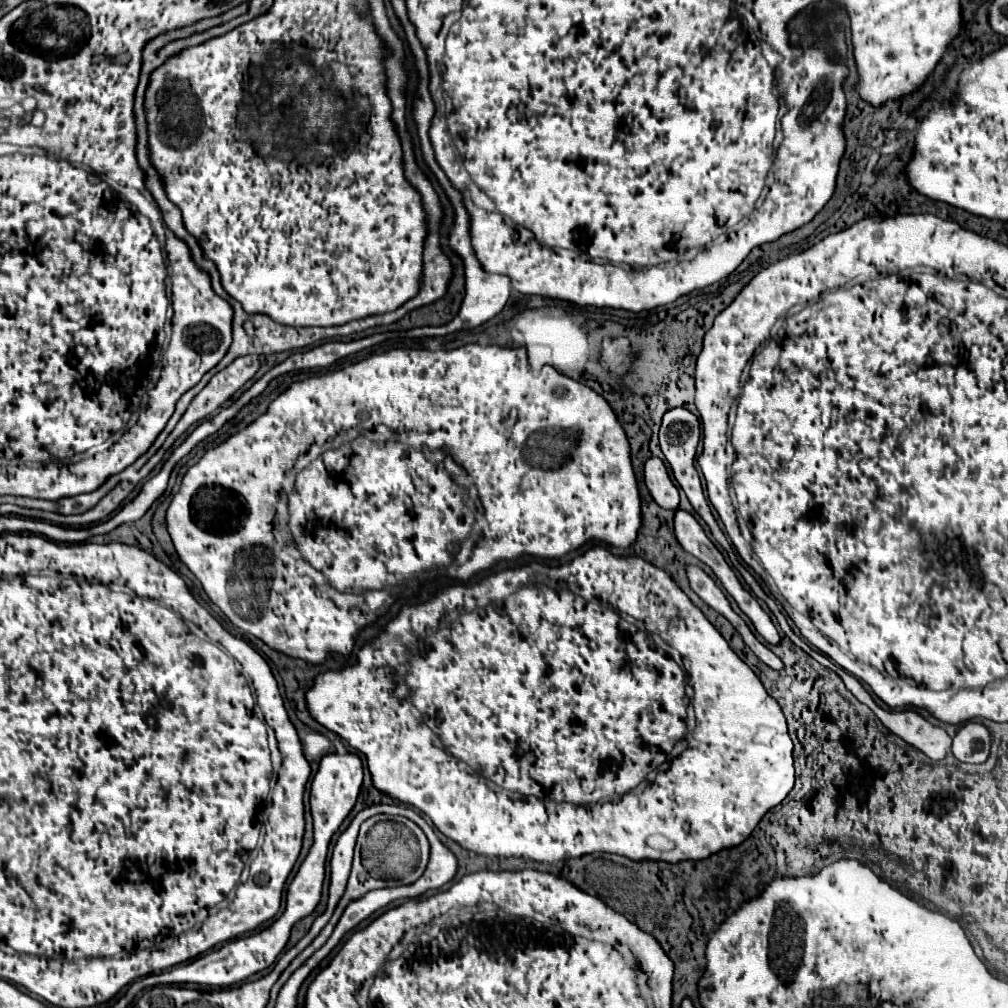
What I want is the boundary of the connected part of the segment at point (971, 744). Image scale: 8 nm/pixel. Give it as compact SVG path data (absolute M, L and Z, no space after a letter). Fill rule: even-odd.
M966 722L954 736L950 752L966 764L982 764L990 754L990 732L978 722Z

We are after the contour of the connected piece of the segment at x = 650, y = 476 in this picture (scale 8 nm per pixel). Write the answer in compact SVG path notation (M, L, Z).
M650 458L644 464L644 484L654 502L666 510L678 508L678 488L668 476L668 470L660 458Z

